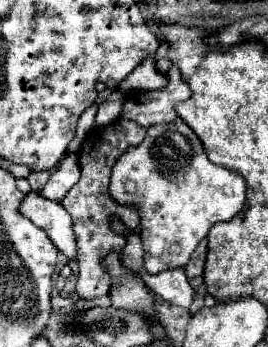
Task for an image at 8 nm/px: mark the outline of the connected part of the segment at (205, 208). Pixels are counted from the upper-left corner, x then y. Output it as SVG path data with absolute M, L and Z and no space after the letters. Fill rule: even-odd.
M177 117L173 123L149 127L143 143L129 147L115 161L109 183L109 193L113 195L115 203L135 207L141 215L141 241L145 249L145 269L149 273L185 267L199 241L207 237L209 229L219 221L233 219L243 209L245 191L245 179L237 171L211 163L205 155L199 137L187 127L187 123L181 117Z

